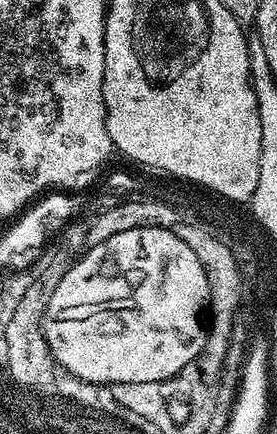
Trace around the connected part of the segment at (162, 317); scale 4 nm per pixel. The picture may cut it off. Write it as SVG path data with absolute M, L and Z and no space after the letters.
M136 225L134 228L128 232L115 232L114 236L108 236L108 240L104 240L100 244L97 244L96 247L92 247L90 250L86 251L78 260L75 262L72 268L68 268L68 272L65 273L63 278L58 278L56 281L56 290L52 294L52 298L48 300L45 305L45 313L42 315L41 328L46 334L46 342L50 348L52 356L60 363L68 372L74 374L78 378L82 378L86 382L93 383L103 383L111 384L114 382L155 382L156 380L164 380L165 378L171 378L177 374L183 373L187 369L186 365L193 363L197 359L199 352L204 348L207 327L204 325L204 318L202 322L202 310L207 309L208 303L210 300L210 288L209 288L209 276L205 272L205 268L201 266L200 260L197 259L195 252L192 252L191 248L188 248L188 245L180 240L180 237L176 236L173 232L173 229L166 229L164 227L154 227L154 226L139 226Z

